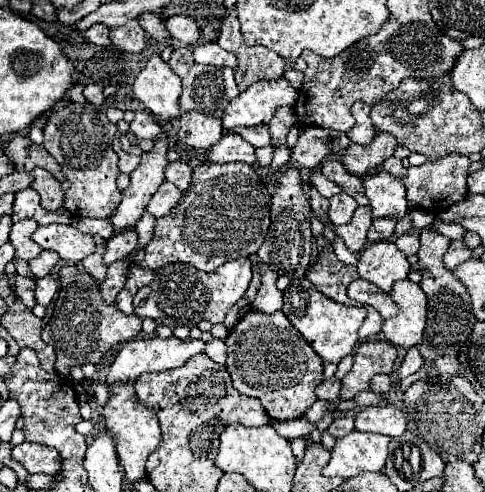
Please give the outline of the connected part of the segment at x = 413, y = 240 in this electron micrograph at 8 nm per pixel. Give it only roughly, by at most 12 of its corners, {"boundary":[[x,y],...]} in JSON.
{"boundary":[[416,232],[396,240],[398,250],[406,256],[416,254],[420,248]]}

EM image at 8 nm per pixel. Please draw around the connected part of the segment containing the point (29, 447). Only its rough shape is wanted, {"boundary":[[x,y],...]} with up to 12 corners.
{"boundary":[[24,442],[12,458],[28,472],[56,474],[58,452],[50,446]]}

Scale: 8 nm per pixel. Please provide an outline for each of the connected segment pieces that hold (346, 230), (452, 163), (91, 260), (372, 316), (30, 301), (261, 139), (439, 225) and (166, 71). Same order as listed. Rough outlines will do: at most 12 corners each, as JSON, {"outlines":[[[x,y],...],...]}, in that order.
{"outlines":[[[358,206],[352,222],[336,226],[352,254],[366,246],[372,224],[370,206]],[[468,156],[410,166],[408,200],[444,212],[468,196]],[[94,236],[96,252],[82,260],[82,268],[96,280],[106,280],[102,266],[106,241]],[[372,306],[360,328],[360,338],[370,338],[380,332],[384,320]],[[16,276],[14,294],[28,308],[36,306],[36,282]],[[266,124],[254,128],[234,128],[256,148],[270,144]],[[434,218],[434,230],[456,240],[464,236],[464,228],[456,222]],[[156,54],[134,96],[162,122],[180,116],[180,78]]]}

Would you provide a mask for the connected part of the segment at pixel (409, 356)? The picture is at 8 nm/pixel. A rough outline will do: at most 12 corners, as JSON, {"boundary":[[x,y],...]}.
{"boundary":[[416,346],[404,356],[398,378],[414,374],[424,358]]}

